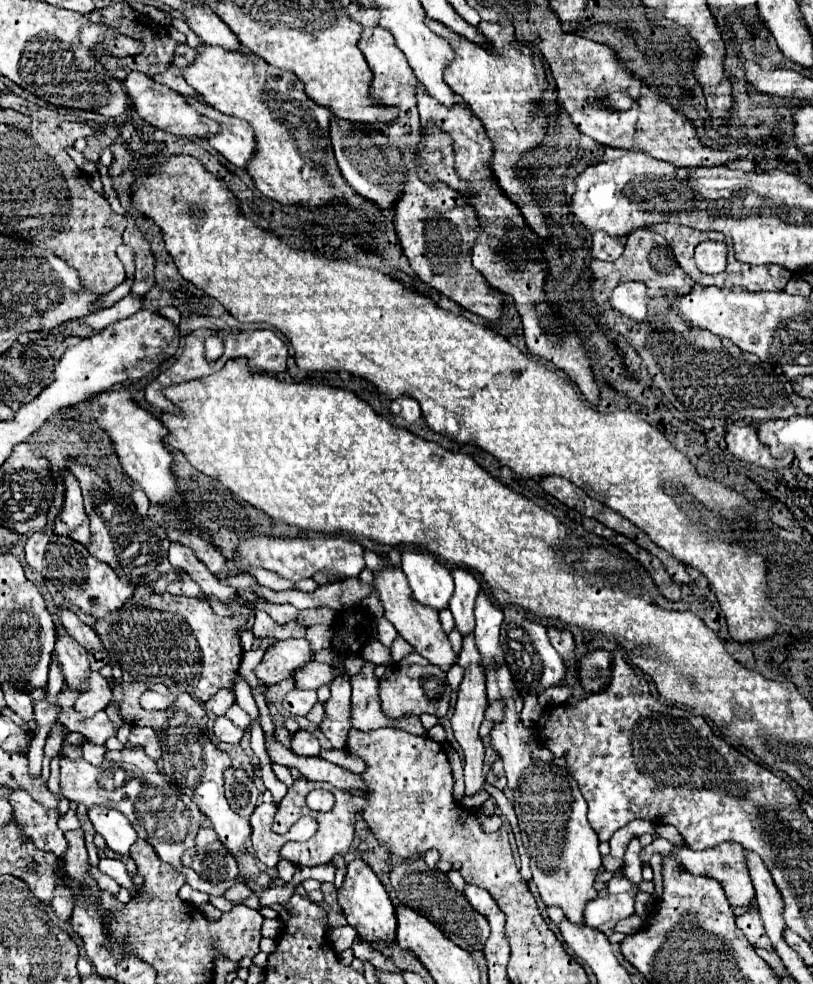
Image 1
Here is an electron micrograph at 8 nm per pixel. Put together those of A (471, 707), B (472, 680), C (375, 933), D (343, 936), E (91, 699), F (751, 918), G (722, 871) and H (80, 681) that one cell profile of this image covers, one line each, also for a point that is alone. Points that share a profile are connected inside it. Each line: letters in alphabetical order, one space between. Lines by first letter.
A B
C
D
E
F
G
H

